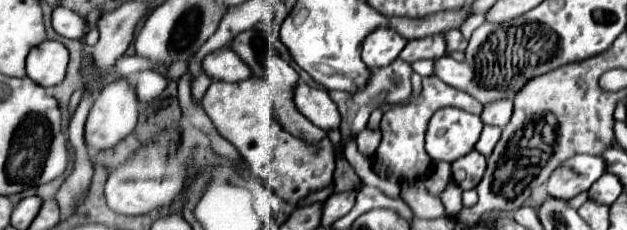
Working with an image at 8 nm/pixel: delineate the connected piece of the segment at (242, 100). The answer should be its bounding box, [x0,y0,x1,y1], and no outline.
[201,78,335,206]

